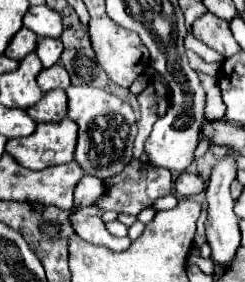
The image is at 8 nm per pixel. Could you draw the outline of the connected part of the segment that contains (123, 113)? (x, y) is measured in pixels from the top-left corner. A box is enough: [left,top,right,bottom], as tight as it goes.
[67,86,137,180]

